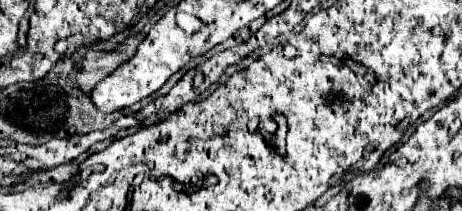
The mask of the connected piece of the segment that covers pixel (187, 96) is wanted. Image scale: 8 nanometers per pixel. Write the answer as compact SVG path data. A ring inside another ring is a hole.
M190 69L190 71L180 79L180 83L170 91L170 107L168 107L168 111L174 111L174 109L178 109L180 105L184 105L184 103L188 103L188 101L194 99L194 97L192 97L194 93L188 89L188 87L192 85L194 75L196 75L196 69Z

